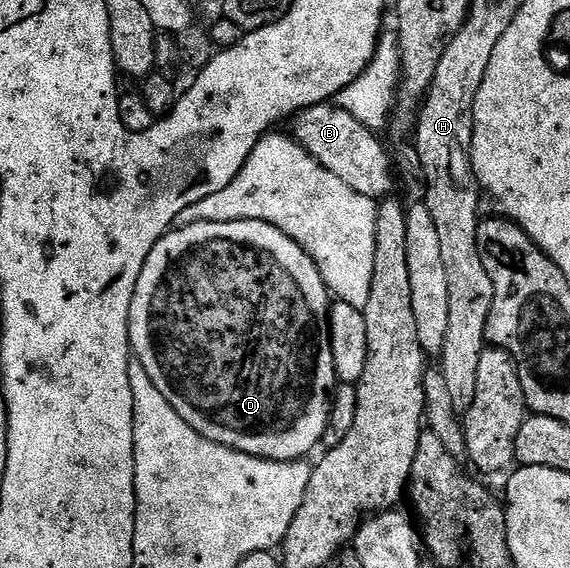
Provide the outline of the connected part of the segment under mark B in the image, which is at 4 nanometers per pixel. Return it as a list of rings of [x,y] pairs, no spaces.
[[[331,103],[314,105],[304,109],[294,118],[293,136],[321,167],[333,171],[341,183],[349,183],[357,195],[383,199],[392,192],[395,185],[396,170],[393,168],[393,157],[378,141],[376,130],[363,125],[349,111],[340,109]]]

